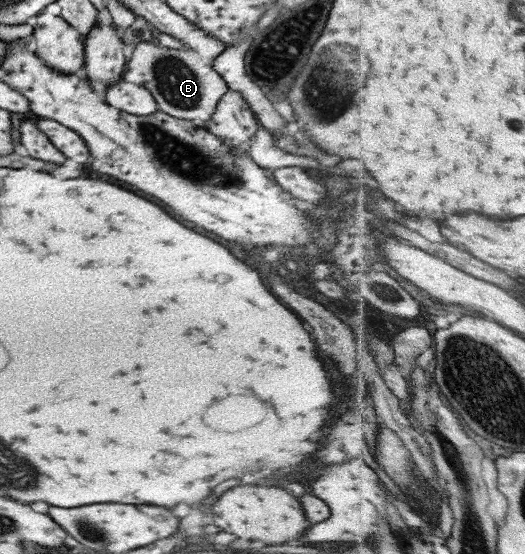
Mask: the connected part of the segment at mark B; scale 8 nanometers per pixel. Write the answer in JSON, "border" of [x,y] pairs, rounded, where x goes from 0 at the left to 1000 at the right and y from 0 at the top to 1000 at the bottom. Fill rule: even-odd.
{"border":[[[288,74],[259,79],[250,106],[242,112],[242,119],[236,119],[232,146],[267,152],[278,159],[299,181],[303,200],[339,215],[383,224],[402,217],[415,184],[436,161],[415,128],[390,116],[387,108],[379,108],[368,94],[310,85]]]}

